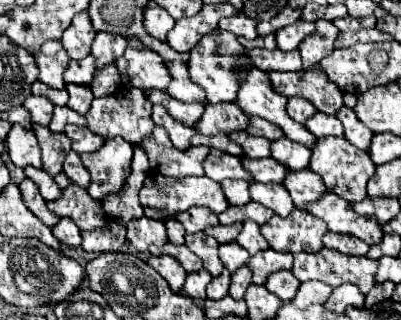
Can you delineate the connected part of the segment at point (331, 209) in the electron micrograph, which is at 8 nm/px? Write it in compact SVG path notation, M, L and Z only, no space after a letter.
M324 194L320 202L314 202L314 206L308 206L308 212L322 218L328 224L330 232L338 234L352 234L366 244L374 246L384 238L384 232L376 218L372 216L360 216L350 208L350 202L340 198L338 194Z

